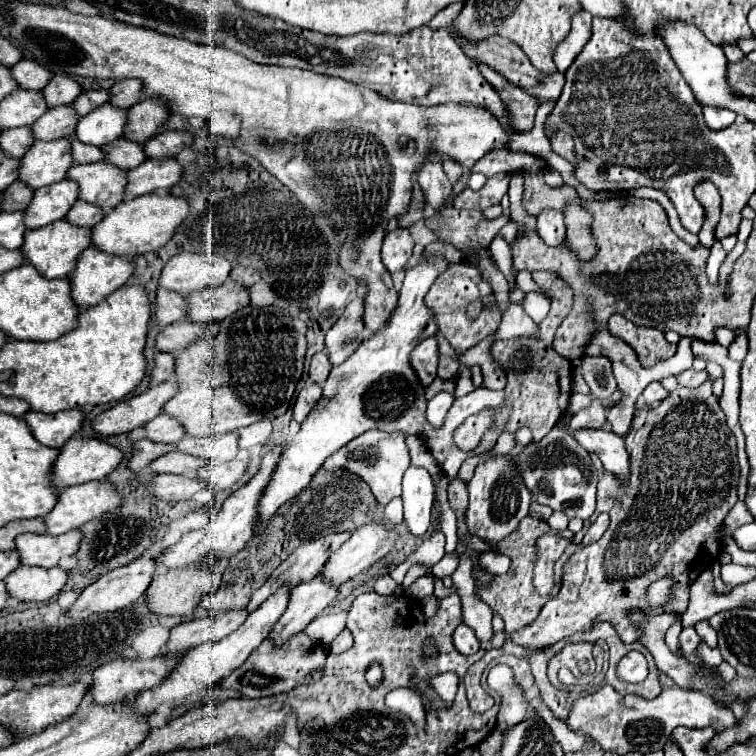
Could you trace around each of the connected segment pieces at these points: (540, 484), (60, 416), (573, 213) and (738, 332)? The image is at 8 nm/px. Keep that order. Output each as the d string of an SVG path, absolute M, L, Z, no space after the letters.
M553 427L541 441L529 443L521 453L513 455L513 465L517 467L525 487L531 491L533 501L549 505L553 511L561 511L569 503L569 517L589 519L595 511L595 487L597 469L593 467L589 453L577 445L567 429Z
M81 409L59 411L57 415L45 415L37 411L27 411L23 421L29 425L33 437L51 449L61 449L63 443L73 437L83 423L85 413Z
M569 205L565 211L565 225L567 225L567 241L571 249L585 261L595 255L595 243L589 233L591 219L585 209L579 205Z
M735 329L735 339L729 345L729 357L735 361L741 361L747 351L747 335L743 329Z

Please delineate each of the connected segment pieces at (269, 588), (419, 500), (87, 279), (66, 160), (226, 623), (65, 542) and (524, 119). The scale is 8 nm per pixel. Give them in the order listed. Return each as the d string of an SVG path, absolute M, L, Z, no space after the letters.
M343 531L343 533L333 533L333 535L325 535L317 541L309 541L305 545L299 545L271 575L269 579L265 581L263 587L259 587L247 609L249 613L253 609L257 609L281 583L289 583L289 587L295 587L297 583L303 583L303 581L309 581L313 579L321 567L329 561L329 557L349 539L349 531Z
M410 466L403 475L403 511L405 523L415 537L421 537L431 525L435 487L429 471Z
M91 245L79 255L75 269L69 275L71 299L77 307L89 309L123 287L131 273L131 261L117 255L103 255Z
M69 139L37 141L23 155L17 167L17 181L29 189L39 189L65 179L65 171L73 165L69 153Z
M233 609L221 617L207 616L179 623L171 629L171 639L161 653L183 653L189 647L219 641L233 633L247 619L247 615L247 609Z
M69 531L57 537L23 533L17 535L15 545L19 551L21 565L37 565L51 569L59 563L61 557L73 555L77 551L79 541L81 541L81 531Z
M475 61L481 75L499 91L503 103L507 103L511 115L515 117L513 119L513 125L517 125L517 129L521 133L525 131L531 131L533 127L533 119L535 119L535 111L539 107L539 101L537 97L533 97L529 91L525 91L523 87L519 85L513 85L509 83L501 73L497 73L493 67L487 67L485 63L479 63Z

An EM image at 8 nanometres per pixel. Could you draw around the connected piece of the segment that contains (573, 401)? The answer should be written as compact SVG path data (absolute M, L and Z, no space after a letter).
M573 393L571 395L567 412L574 415L575 413L578 413L579 411L581 411L582 409L589 407L589 405L591 404L591 401L592 399L590 395Z

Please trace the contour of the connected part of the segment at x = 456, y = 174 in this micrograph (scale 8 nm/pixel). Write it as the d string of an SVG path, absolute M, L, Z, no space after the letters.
M445 159L443 167L445 167L445 175L447 175L449 181L455 185L455 183L461 179L461 175L463 175L463 167L457 167L457 163L449 163L449 159Z

